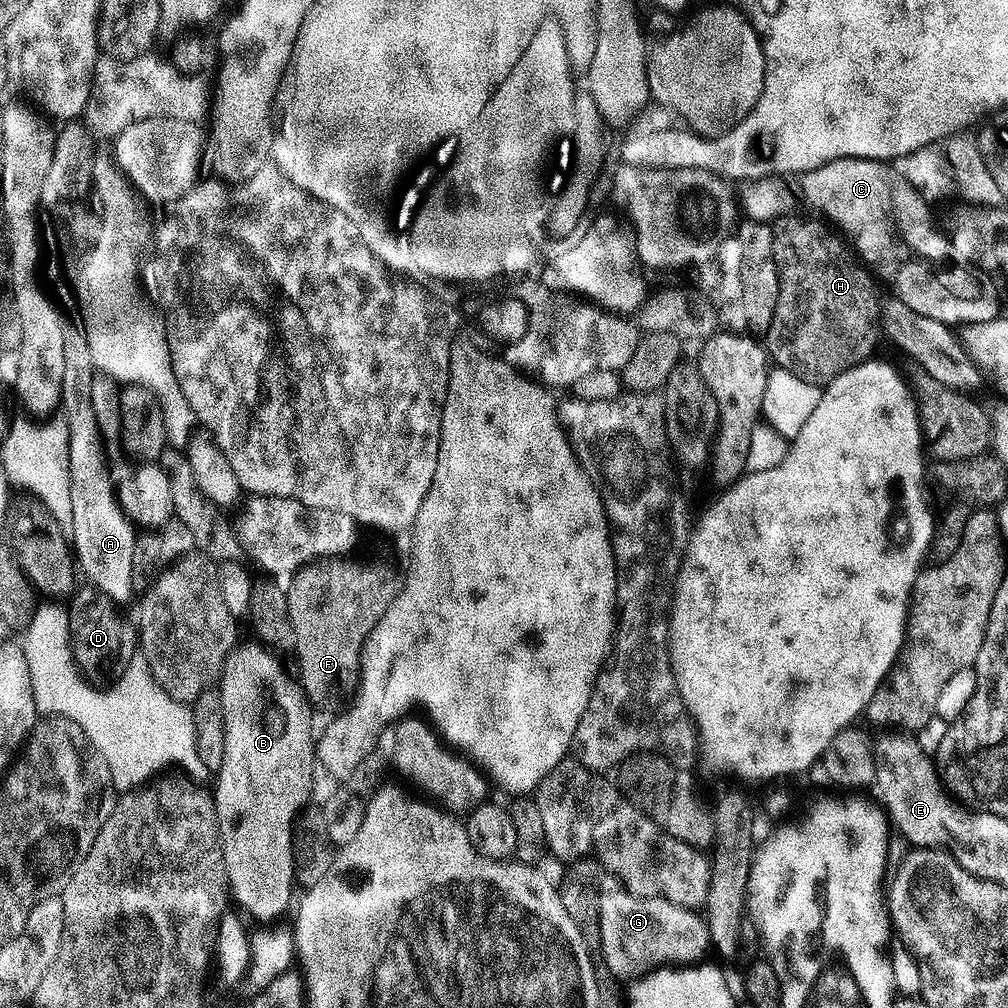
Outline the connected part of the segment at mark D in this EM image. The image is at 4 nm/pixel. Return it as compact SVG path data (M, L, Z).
M87 582L81 584L80 589L77 587L71 593L72 601L67 601L66 604L68 633L72 639L72 657L76 659L76 667L84 673L85 677L104 682L119 676L124 671L124 667L131 662L132 657L137 655L138 632L133 621L131 624L120 613L123 611L116 601L109 598L103 590Z

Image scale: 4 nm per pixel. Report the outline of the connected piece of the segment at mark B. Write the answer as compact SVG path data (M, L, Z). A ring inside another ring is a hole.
M237 643L220 671L218 691L224 715L226 754L222 754L222 766L214 776L214 799L231 899L235 903L237 900L252 916L274 916L286 904L293 903L296 863L292 857L292 825L311 801L308 799L312 796L312 779L318 773L318 761L314 732L312 736L314 708L308 703L304 688L293 673L291 676L284 669L272 648L255 643Z

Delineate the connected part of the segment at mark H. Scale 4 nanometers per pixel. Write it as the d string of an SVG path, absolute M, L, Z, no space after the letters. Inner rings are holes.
M798 215L782 216L771 225L770 259L776 263L778 274L778 306L774 306L766 333L766 351L775 367L790 370L790 374L806 382L823 386L853 364L863 364L873 353L882 302L876 298L877 281L873 273L859 259L848 257L849 245L835 231L828 232L829 225L823 219L803 220Z

